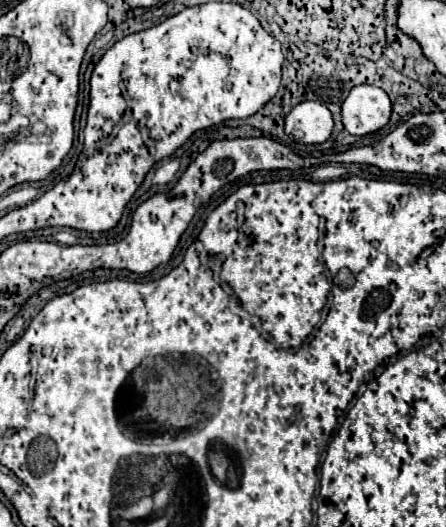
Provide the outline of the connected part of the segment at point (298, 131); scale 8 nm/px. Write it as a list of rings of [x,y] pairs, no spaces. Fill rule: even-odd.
[[[302,101],[286,115],[284,131],[298,143],[324,143],[332,133],[332,113],[320,101]]]

